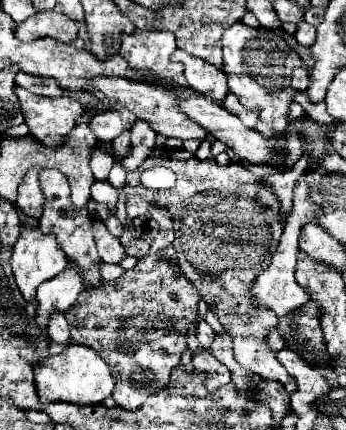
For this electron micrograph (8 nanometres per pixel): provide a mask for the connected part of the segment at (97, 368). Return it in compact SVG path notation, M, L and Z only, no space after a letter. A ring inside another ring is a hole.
M69 344L63 354L49 356L35 368L35 384L41 402L73 402L73 404L99 404L113 394L115 378L103 358L87 346Z

